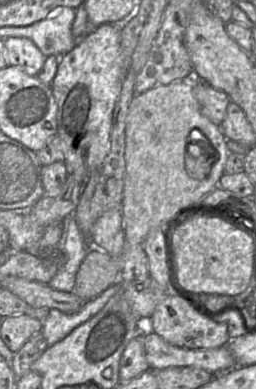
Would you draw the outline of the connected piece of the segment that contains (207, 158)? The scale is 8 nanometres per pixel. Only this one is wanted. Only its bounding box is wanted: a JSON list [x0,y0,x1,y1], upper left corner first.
[185,132,217,180]

